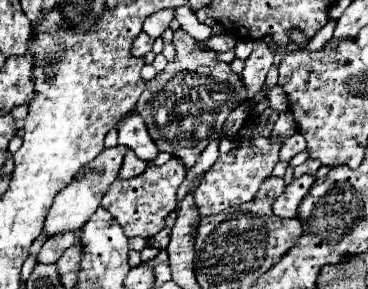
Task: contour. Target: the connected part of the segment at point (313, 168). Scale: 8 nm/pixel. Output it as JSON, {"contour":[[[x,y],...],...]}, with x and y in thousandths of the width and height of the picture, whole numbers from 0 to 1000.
{"contour":[[[840,547],[834,561],[823,561],[818,574],[802,574],[802,609],[813,616],[813,609],[823,609],[823,602],[845,602],[845,609],[856,609],[856,595],[861,595],[861,581],[872,574],[872,561],[867,554],[851,554],[851,547]]]}

